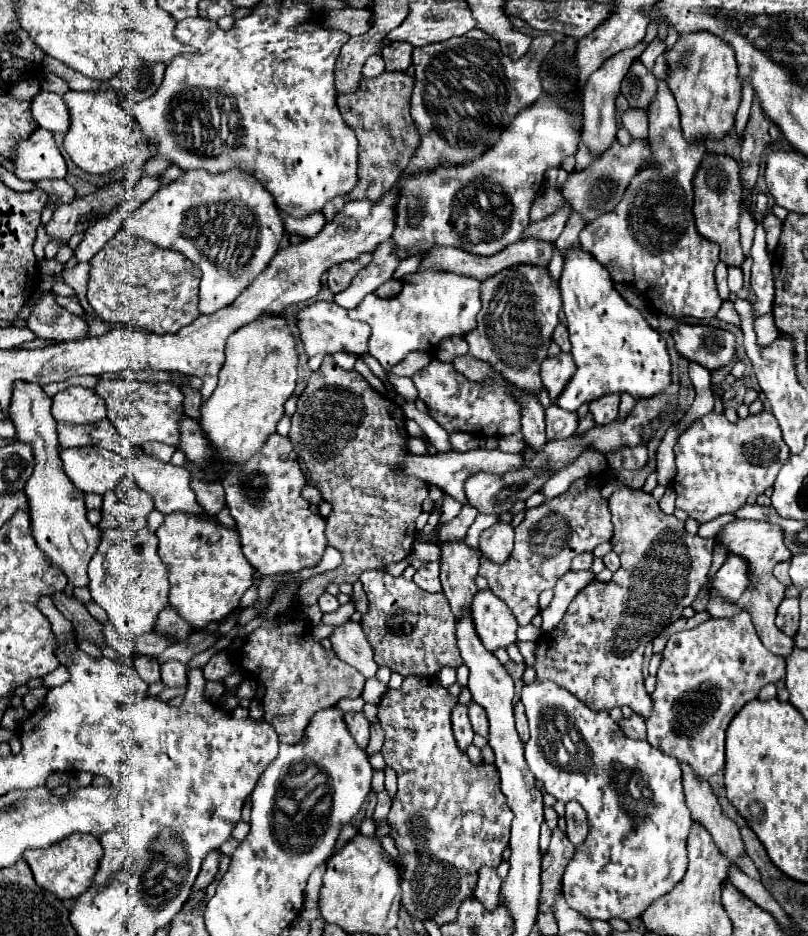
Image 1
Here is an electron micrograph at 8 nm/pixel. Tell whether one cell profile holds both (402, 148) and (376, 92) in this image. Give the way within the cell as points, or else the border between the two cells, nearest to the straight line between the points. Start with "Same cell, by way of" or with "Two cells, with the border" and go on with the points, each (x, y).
Same cell, by way of (393, 120)

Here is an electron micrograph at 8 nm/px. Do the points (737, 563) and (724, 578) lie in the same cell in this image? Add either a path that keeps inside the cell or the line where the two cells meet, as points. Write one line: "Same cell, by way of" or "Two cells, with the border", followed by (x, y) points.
Same cell, by way of (732, 573)

